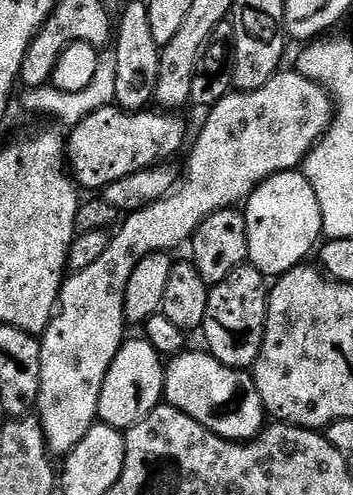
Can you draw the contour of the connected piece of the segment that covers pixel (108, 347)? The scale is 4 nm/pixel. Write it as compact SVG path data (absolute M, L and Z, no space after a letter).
M293 68L282 69L258 90L230 92L206 113L209 115L201 126L201 135L198 136L193 151L192 146L188 151L189 163L185 166L185 174L183 170L183 177L173 193L128 215L116 227L117 235L114 233L110 237L107 252L103 252L95 264L66 277L61 284L61 297L49 327L40 335L41 379L35 414L45 433L50 455L64 456L71 453L79 440L83 440L83 436L87 436L89 429L98 421L99 392L103 392L103 380L107 380L107 372L127 338L125 293L127 280L131 280L131 272L135 272L135 264L152 254L173 252L176 246L181 246L184 242L186 245L199 224L207 220L207 216L216 210L240 207L261 182L277 173L296 171L329 130L329 125L333 123L333 111L333 100L329 93Z

